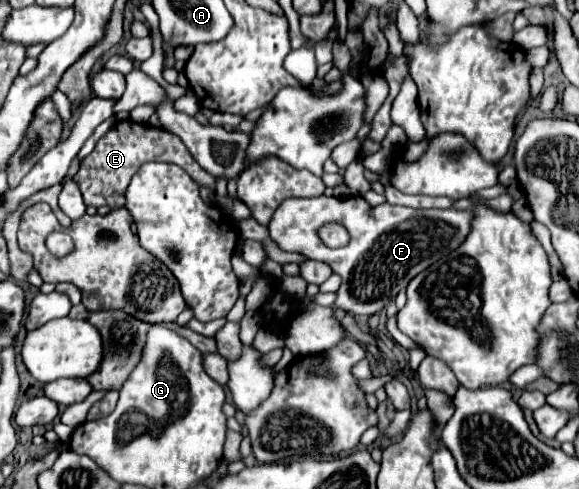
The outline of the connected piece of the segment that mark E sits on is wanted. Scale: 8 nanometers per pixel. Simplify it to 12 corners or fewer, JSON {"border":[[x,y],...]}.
{"border":[[118,121],[80,163],[87,206],[124,207],[146,161],[180,165],[214,189],[186,145],[168,131]]}

